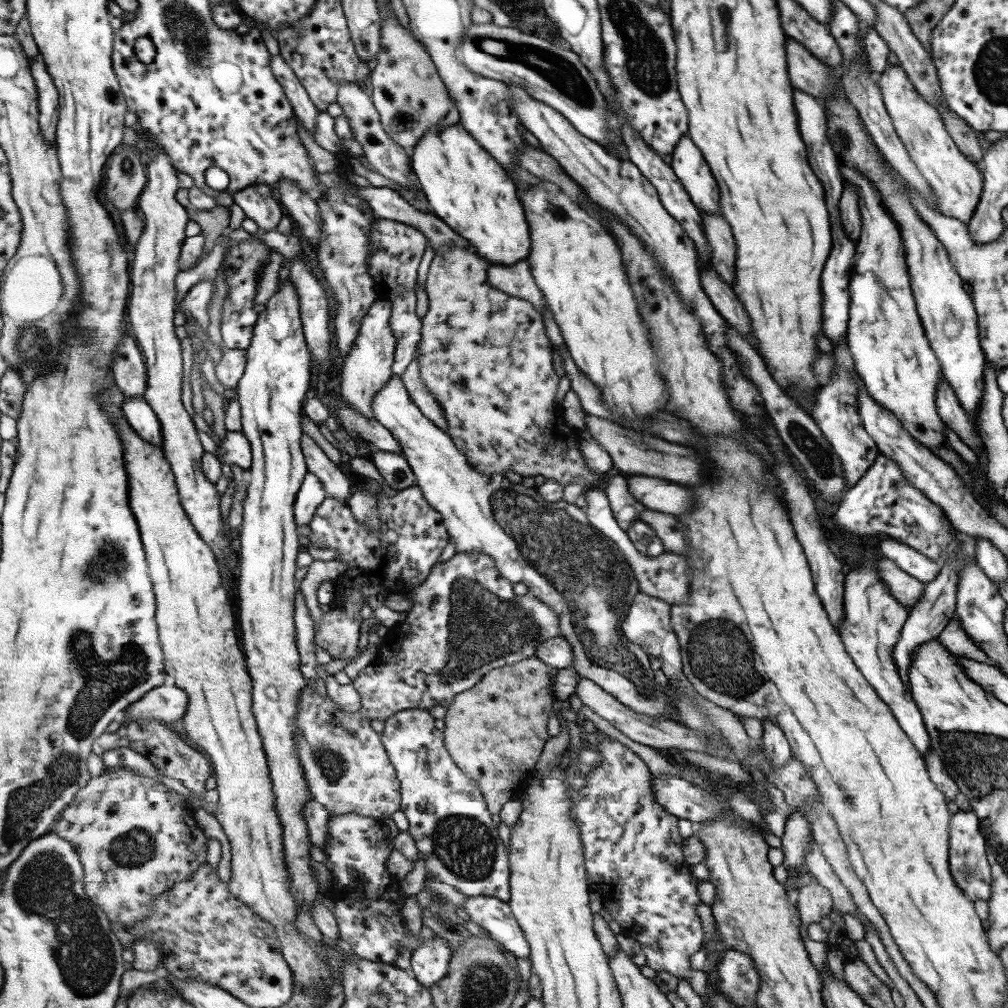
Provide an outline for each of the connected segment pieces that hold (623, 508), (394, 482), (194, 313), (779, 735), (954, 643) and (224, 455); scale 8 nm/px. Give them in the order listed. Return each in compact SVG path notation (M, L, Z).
M613 469L606 475L606 485L602 488L611 507L613 516L622 528L639 520L640 512L646 507L637 502L627 491L626 480Z
M377 449L372 455L371 462L384 478L384 484L393 490L401 491L417 484L402 455Z
M213 281L198 282L187 292L180 304L180 310L184 316L192 316L197 324L205 330L209 326L207 306L209 306L209 300L213 298L213 292L215 292Z
M761 719L760 722L763 732L759 740L765 749L766 757L772 767L780 767L791 758L788 740L773 719Z
M951 618L943 627L943 630L939 632L937 641L952 654L999 668L997 662L991 660L991 658L973 644L973 641L964 632L959 621L955 618Z
M227 432L225 440L217 448L219 462L251 471L253 464L252 445L243 432Z

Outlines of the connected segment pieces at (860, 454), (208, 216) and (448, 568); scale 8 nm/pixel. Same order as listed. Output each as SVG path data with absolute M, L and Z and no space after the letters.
M840 340L838 344L833 344L833 354L838 364L836 374L832 376L832 380L825 386L821 386L817 390L814 408L810 413L815 425L819 427L819 431L827 440L827 443L833 449L833 453L837 455L841 469L843 469L844 484L847 489L865 475L867 468L873 466L875 458L879 456L879 450L875 442L865 433L861 423L860 416L857 414L856 392L858 391L854 380L855 373L854 364L846 347L846 341Z
M217 205L211 210L199 210L193 207L187 208L189 219L197 222L203 229L203 234L208 238L204 255L202 258L207 258L207 254L211 252L211 248L215 246L215 240L222 236L229 229L229 208L226 206Z
M472 550L472 552L457 552L451 559L441 563L439 566L432 567L430 574L427 574L423 582L412 588L405 596L410 598L411 608L403 614L400 625L397 624L387 628L385 640L380 645L375 659L359 670L357 676L352 680L353 688L359 695L359 704L361 705L361 708L358 709L359 714L362 714L365 718L375 718L377 721L383 721L385 718L407 709L427 711L435 705L442 705L447 708L451 705L457 693L471 688L476 682L479 682L479 679L488 670L519 662L519 659L535 657L534 650L537 644L545 642L548 638L561 637L556 614L534 596L529 594L515 596L511 590L511 583L499 576L499 571L497 571L493 559L476 550Z

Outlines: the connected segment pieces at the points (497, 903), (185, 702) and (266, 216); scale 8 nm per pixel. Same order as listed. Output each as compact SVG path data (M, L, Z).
M465 895L462 915L479 925L505 951L517 958L528 959L529 946L507 903L490 896Z
M172 682L147 691L147 694L126 708L130 720L165 720L167 723L182 720L189 706L189 696Z
M252 184L234 196L234 201L241 206L245 216L257 224L260 232L275 230L285 213L279 199L271 195L271 189L275 187L273 184Z

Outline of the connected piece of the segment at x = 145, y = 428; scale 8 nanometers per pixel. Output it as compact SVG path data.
M126 397L122 405L127 422L134 428L135 432L145 438L147 442L155 444L163 450L165 439L163 439L163 425L159 421L158 414L154 408L145 400L145 397Z

